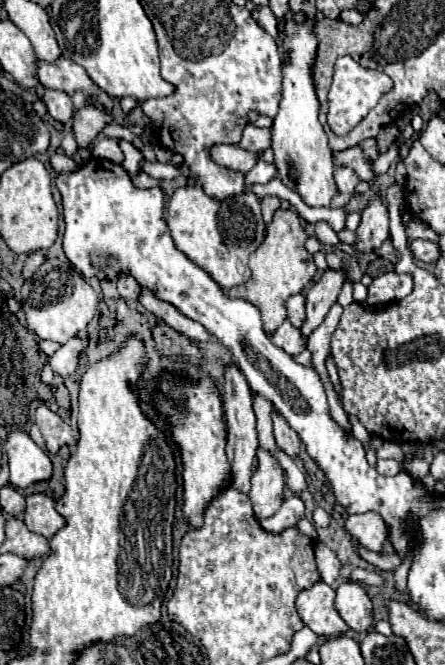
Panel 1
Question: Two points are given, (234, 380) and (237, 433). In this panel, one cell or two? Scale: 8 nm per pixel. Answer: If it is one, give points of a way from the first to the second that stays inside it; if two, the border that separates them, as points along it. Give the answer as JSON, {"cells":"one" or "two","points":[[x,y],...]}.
{"cells":"one","points":[[242,428]]}

